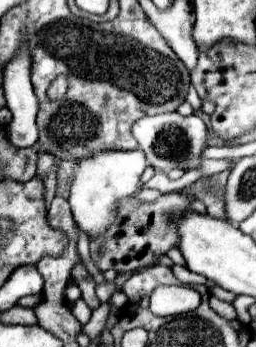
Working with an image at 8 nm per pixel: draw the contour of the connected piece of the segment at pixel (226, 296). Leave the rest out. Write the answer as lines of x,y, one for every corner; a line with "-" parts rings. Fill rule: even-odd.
207,281
206,286
211,294
221,300
233,303
236,298
234,293
224,290
220,286
214,284
212,281

